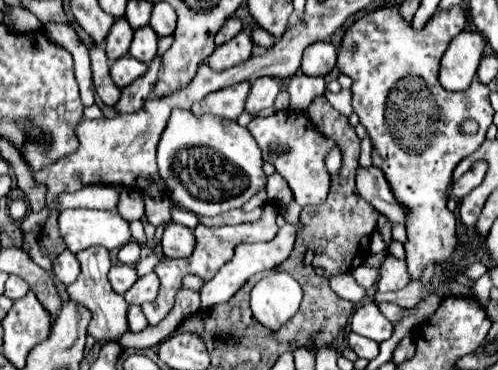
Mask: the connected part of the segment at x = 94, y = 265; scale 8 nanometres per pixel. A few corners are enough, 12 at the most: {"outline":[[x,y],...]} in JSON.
{"outline":[[80,251],[82,273],[68,295],[92,313],[88,333],[118,341],[128,303],[110,281],[110,253]]}

